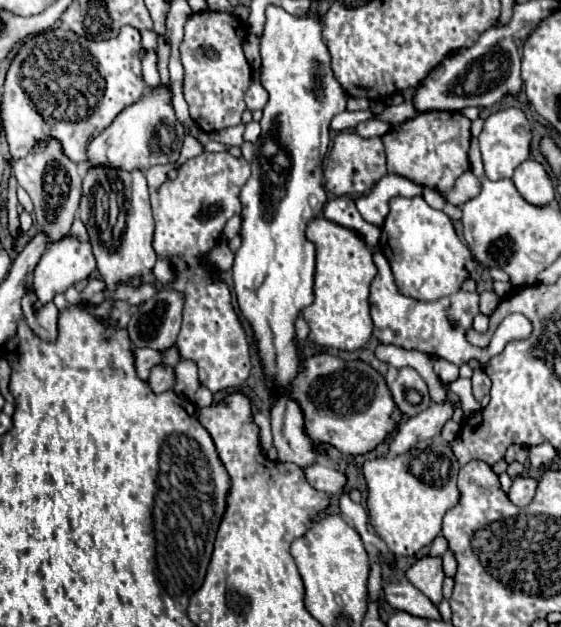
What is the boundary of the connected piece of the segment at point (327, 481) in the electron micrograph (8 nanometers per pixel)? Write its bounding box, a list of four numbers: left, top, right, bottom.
[304,464,348,494]

